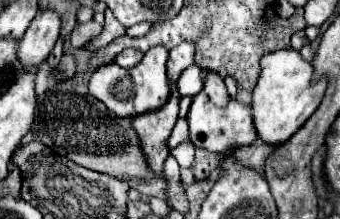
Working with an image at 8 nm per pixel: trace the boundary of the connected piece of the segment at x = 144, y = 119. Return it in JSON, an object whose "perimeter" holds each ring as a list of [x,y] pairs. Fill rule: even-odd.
{"perimeter":[[[176,83],[170,85],[170,97],[168,101],[150,113],[142,113],[134,117],[132,125],[140,135],[140,143],[144,149],[144,155],[148,157],[148,165],[154,173],[160,173],[164,167],[164,161],[170,153],[166,141],[176,125],[178,119],[178,103],[180,103],[180,93]]]}

